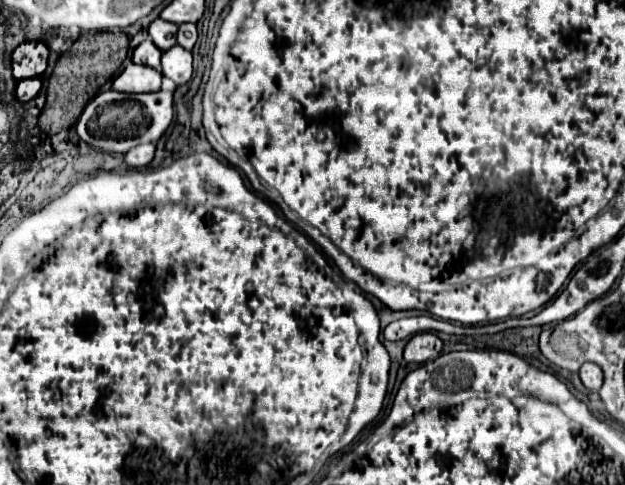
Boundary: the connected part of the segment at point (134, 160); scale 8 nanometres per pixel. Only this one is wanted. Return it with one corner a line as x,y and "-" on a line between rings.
145,143
145,147
133,147
133,151
129,151
125,155
125,163
129,167
145,167
151,163
155,153
155,145
153,143

